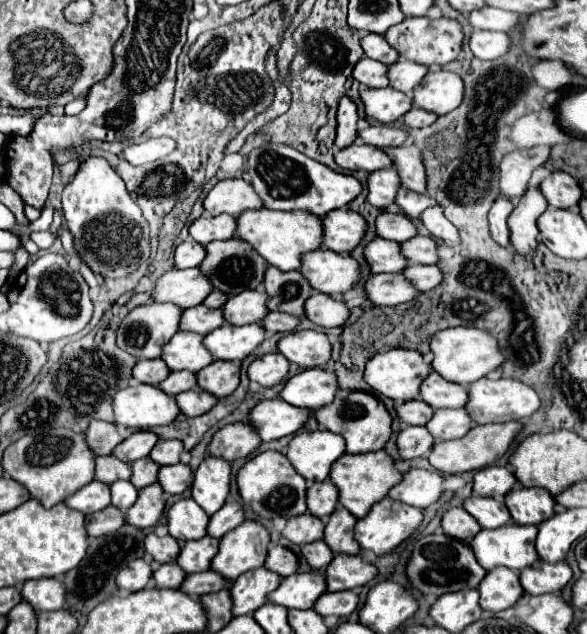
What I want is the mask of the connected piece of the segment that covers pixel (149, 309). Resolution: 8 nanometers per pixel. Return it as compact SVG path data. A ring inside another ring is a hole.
M153 302L153 304L137 306L121 322L121 326L117 330L117 346L123 348L123 350L127 350L129 354L133 354L137 360L143 360L143 358L159 358L163 346L179 330L181 314L183 314L183 310L171 303L161 304L161 302Z

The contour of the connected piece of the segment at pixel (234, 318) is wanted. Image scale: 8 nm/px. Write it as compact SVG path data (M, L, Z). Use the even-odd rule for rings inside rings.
M243 290L241 294L229 298L223 306L225 318L235 326L261 322L269 314L267 300L269 296L263 290Z

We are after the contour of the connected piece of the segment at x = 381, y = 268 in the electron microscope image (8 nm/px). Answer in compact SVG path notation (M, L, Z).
M375 238L365 246L365 258L371 272L403 272L407 268L407 258L401 254L401 244L393 240Z

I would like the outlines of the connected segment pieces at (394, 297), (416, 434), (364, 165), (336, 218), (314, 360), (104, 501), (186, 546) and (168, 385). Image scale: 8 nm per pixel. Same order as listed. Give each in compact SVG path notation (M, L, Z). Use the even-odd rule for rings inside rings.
M373 274L365 290L375 306L397 306L419 296L419 290L403 274Z
M405 426L397 436L397 446L401 458L419 458L429 456L435 438L425 426Z
M351 144L335 154L335 162L345 168L345 170L365 170L365 172L375 172L381 168L391 168L393 160L375 146L369 144Z
M339 208L323 218L323 246L333 252L351 252L365 236L367 222L361 214Z
M299 330L287 334L279 342L279 352L283 352L289 362L299 364L301 368L317 368L327 364L331 358L331 342L323 332Z
M93 480L87 486L83 486L81 490L77 490L73 496L69 496L65 500L65 504L83 514L93 514L111 504L111 492L109 492L107 484Z
M205 536L201 540L193 542L183 542L181 544L181 554L177 558L177 564L187 572L205 572L211 568L211 560L217 554L217 538Z
M181 370L181 372L173 372L167 376L167 380L163 380L159 384L159 388L165 392L165 394L171 394L171 396L177 396L179 392L187 392L191 388L197 388L197 376L189 370Z

